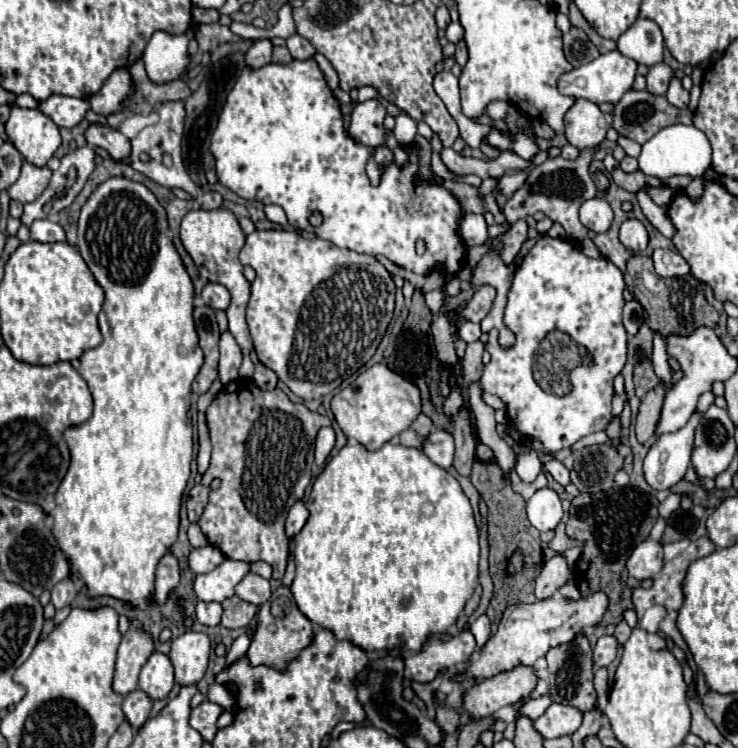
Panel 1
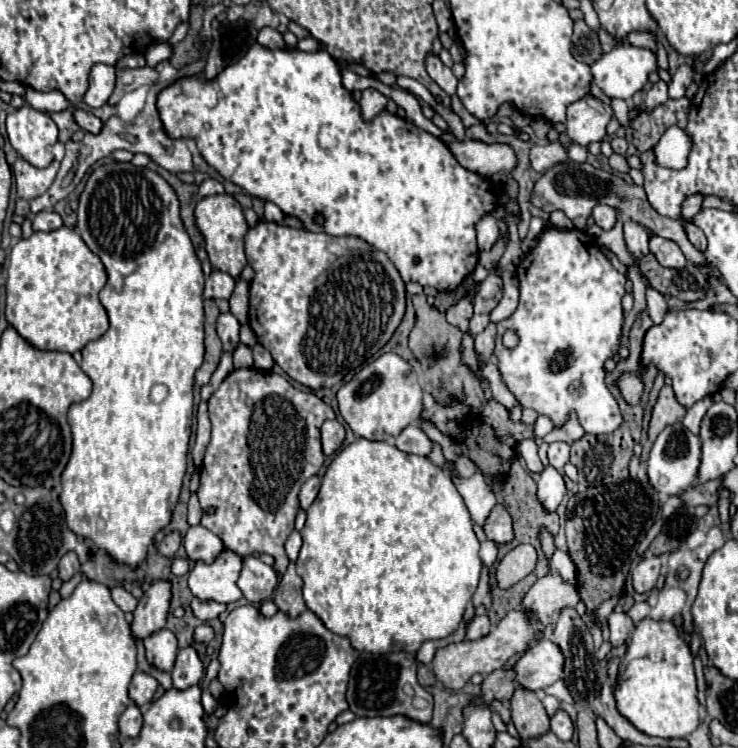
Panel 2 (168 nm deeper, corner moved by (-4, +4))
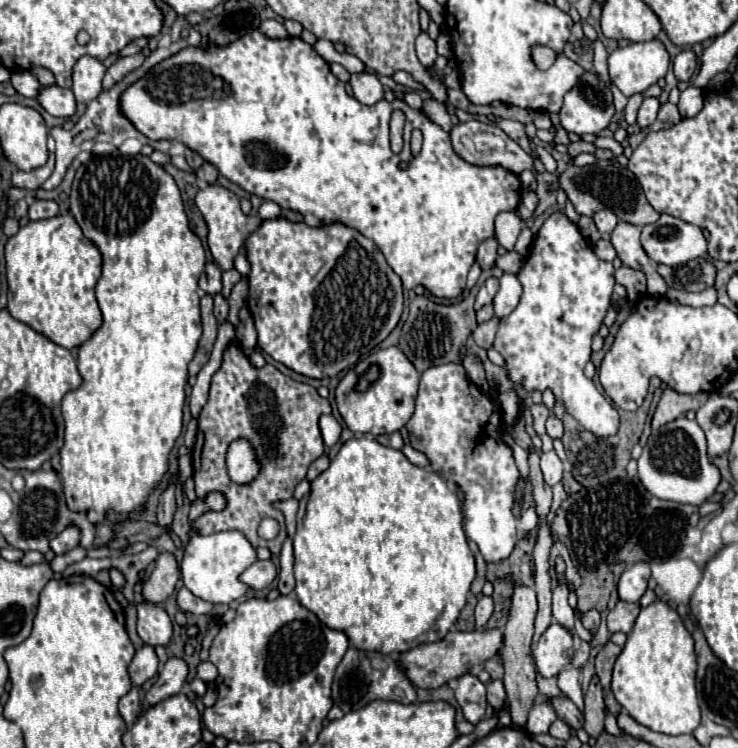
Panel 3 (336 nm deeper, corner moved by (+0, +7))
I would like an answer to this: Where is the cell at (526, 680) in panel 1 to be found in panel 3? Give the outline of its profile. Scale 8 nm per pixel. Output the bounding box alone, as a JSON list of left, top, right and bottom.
[534,622,574,678]

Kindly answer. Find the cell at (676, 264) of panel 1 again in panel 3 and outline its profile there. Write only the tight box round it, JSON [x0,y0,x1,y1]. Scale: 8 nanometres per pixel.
[642,214,706,266]

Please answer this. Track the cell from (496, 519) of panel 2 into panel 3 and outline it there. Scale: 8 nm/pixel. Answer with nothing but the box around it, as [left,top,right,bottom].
[408,364,520,562]

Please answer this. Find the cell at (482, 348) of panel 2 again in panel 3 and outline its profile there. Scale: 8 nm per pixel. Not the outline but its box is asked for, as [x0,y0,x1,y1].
[472,316,500,350]

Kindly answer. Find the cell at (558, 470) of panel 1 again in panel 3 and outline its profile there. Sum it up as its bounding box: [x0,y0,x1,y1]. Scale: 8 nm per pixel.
[546,412,562,438]

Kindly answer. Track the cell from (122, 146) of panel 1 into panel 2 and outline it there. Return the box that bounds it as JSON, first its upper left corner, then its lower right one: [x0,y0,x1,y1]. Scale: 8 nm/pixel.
[74,109,104,135]

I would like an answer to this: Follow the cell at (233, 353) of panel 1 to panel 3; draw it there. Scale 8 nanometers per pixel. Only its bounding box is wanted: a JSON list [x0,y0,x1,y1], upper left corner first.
[214,294,228,324]

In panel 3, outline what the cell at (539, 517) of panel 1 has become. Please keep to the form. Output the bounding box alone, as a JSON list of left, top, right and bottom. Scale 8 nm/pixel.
[540,450,562,486]

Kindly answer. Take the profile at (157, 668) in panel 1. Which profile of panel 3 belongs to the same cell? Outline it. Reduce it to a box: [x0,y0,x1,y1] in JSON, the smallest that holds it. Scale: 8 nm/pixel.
[138,602,172,646]

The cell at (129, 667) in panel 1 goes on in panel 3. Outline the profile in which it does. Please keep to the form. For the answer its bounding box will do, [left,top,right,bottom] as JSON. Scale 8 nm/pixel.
[142,552,180,604]

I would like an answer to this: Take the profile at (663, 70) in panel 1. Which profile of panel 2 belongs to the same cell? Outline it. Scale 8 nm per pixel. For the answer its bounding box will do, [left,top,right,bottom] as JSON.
[644,81,668,111]

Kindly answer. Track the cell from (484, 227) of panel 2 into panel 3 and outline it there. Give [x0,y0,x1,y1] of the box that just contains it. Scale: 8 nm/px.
[478,238,498,270]

